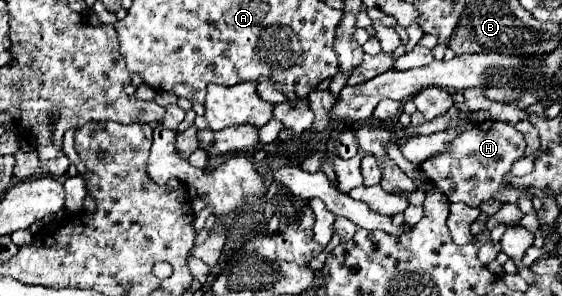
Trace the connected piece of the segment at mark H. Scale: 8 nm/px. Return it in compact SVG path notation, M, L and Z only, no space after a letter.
M483 122L475 130L459 134L445 152L425 160L421 164L423 174L433 186L443 190L451 202L463 202L467 206L481 206L487 200L517 202L519 188L503 184L503 176L525 154L525 140L511 122Z

